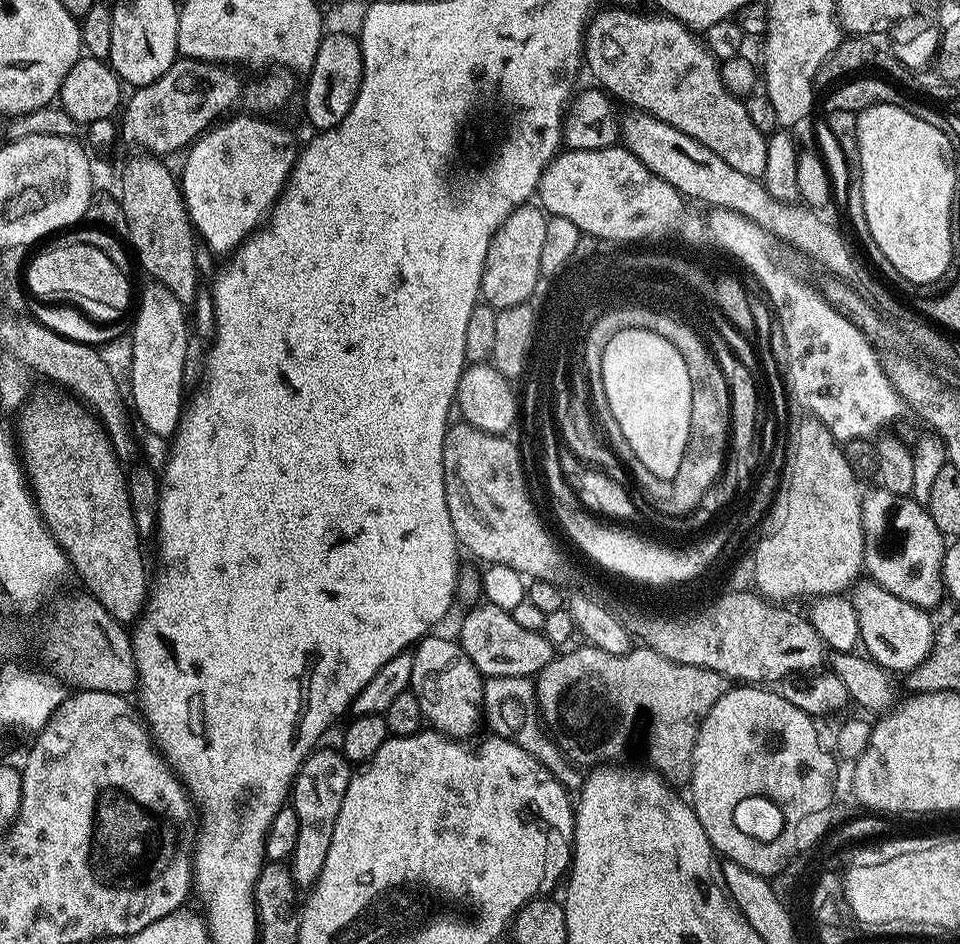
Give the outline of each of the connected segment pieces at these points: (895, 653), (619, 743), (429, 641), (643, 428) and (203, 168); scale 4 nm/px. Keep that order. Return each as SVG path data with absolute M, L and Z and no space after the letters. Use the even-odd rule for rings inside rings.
M875 582L864 583L857 583L850 596L858 614L863 651L889 673L908 674L932 652L937 625L921 605L906 602Z
M581 646L572 653L557 655L540 673L543 675L540 699L544 713L560 733L570 736L566 738L566 747L573 756L582 760L587 757L587 752L593 751L594 764L598 766L616 766L621 762L632 762L628 760L641 760L644 763L641 765L655 772L665 784L691 785L694 742L710 706L714 706L726 690L725 677L709 668L679 664L647 646L633 646L626 654L606 654L606 650ZM638 708L650 712L652 724L628 724Z
M429 634L415 645L410 691L418 698L425 721L435 731L462 738L471 732L472 724L481 723L485 677L480 675L474 662L470 662L455 639L447 640L444 636L436 635Z
M651 327L614 334L602 354L602 385L633 457L660 476L670 476L682 457L688 430L690 373L675 343L664 336Z
M258 118L225 119L197 136L187 149L184 169L178 172L180 192L187 208L195 235L212 252L235 253L254 232L269 219L277 200L283 195L288 175L296 164L298 143L280 124L271 124L271 119Z

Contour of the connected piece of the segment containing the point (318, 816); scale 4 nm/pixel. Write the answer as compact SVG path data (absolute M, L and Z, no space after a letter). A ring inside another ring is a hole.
M317 747L306 757L295 780L292 781L290 806L298 814L298 842L290 857L292 879L297 885L315 885L322 874L322 864L330 851L330 838L334 838L334 822L338 822L338 810L346 794L354 768L349 764L343 751Z

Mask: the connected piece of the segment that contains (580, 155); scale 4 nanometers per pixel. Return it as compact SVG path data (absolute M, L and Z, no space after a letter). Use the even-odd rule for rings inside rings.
M623 146L602 150L564 150L544 169L538 189L538 200L548 216L570 218L578 230L586 235L599 233L601 236L632 239L633 237L656 237L679 233L680 219L684 216L685 197L680 195L670 182L654 174L634 153Z

